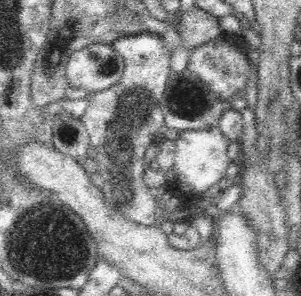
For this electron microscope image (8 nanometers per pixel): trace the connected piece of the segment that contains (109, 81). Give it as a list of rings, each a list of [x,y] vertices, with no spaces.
[[[93,43],[69,55],[66,78],[71,87],[95,93],[117,84],[124,72],[124,59],[112,44]]]

